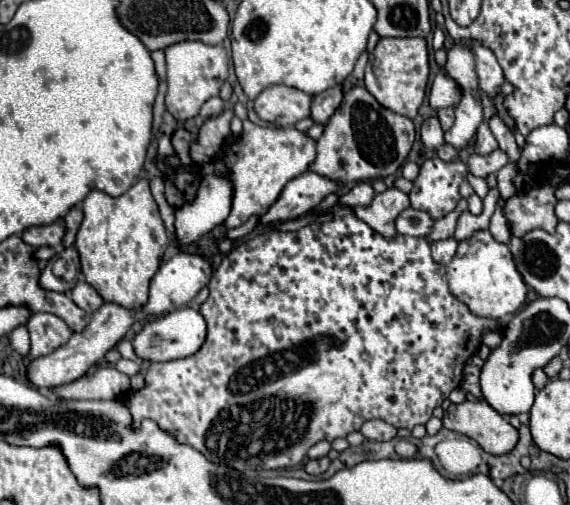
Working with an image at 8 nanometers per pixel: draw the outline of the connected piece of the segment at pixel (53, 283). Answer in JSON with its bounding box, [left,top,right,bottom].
[40,260,74,292]

